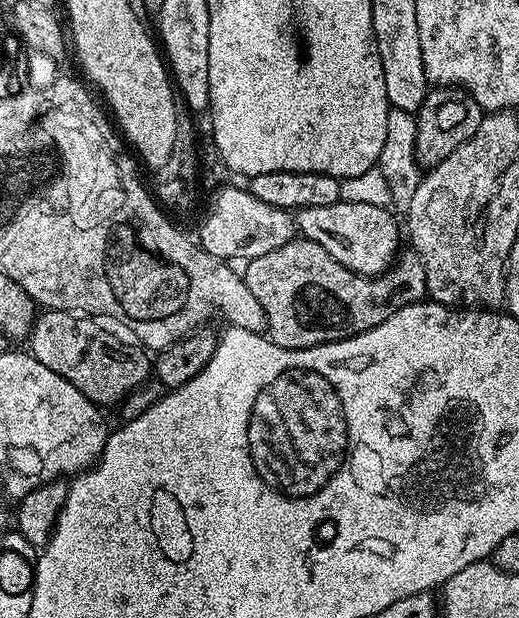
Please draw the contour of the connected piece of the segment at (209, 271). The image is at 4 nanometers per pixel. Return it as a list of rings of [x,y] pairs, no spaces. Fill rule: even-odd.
[[[211,254],[206,256],[193,256],[193,264],[189,264],[187,274],[193,280],[193,294],[195,300],[189,302],[189,306],[193,310],[183,310],[181,318],[173,316],[173,326],[167,324],[167,320],[163,322],[149,322],[149,324],[139,324],[133,335],[139,344],[144,344],[146,349],[160,350],[171,346],[175,341],[181,340],[197,326],[194,320],[189,318],[201,318],[201,314],[205,314],[205,310],[201,312],[201,306],[205,308],[205,304],[219,304],[219,309],[223,308],[229,317],[224,323],[226,325],[242,328],[243,330],[251,330],[252,332],[261,332],[265,328],[265,315],[263,314],[263,306],[259,306],[255,294],[251,294],[251,290],[247,290],[245,281],[240,271],[232,272],[230,265],[223,260],[217,260]],[[193,314],[193,316],[191,316]],[[171,330],[171,332],[169,332]]]

